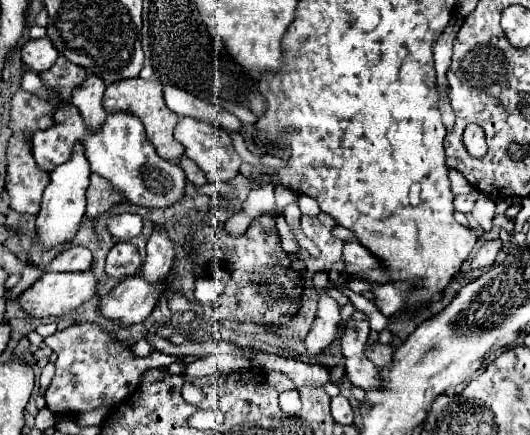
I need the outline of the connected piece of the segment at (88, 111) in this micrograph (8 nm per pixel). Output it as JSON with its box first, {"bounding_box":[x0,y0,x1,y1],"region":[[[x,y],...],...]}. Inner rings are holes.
{"bounding_box":[71,76,107,132],"region":[[[89,76],[81,86],[73,90],[71,104],[81,112],[85,126],[91,132],[99,132],[101,124],[107,118],[107,112],[101,106],[101,98],[105,92],[105,84],[97,76]]]}

